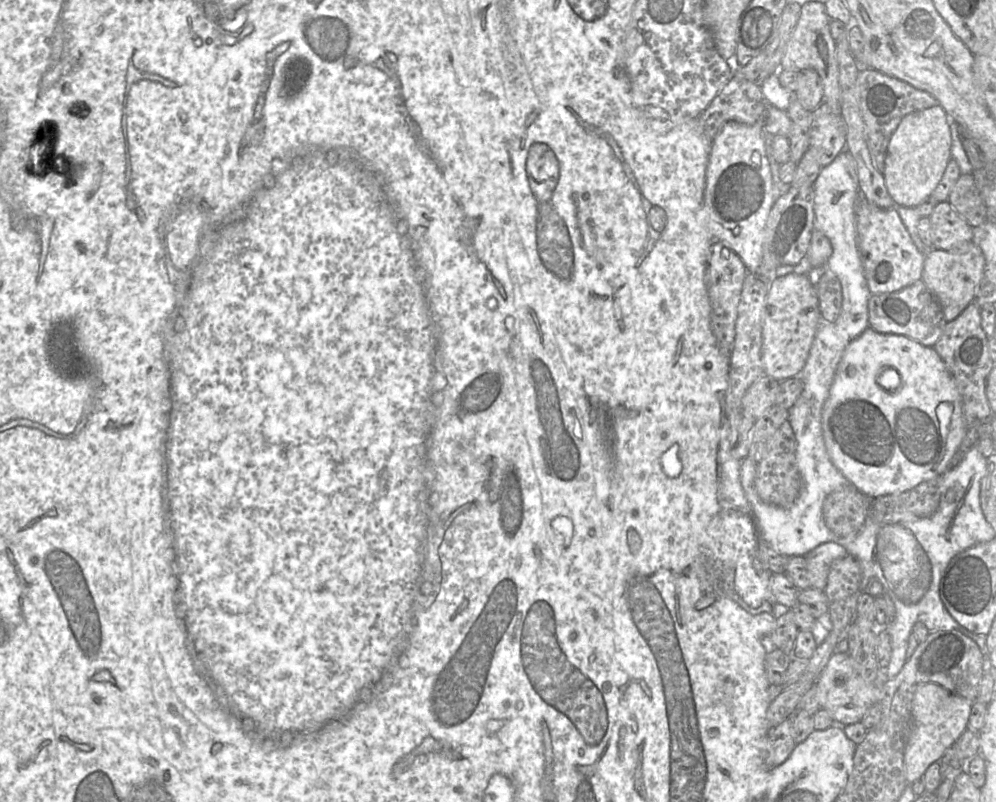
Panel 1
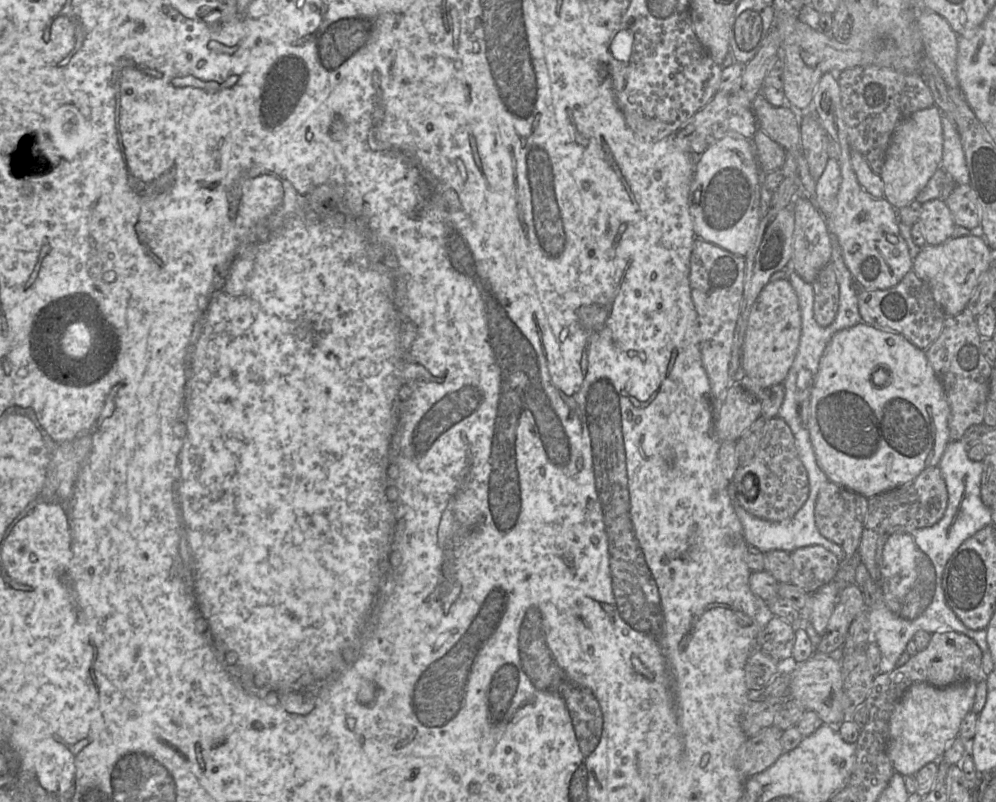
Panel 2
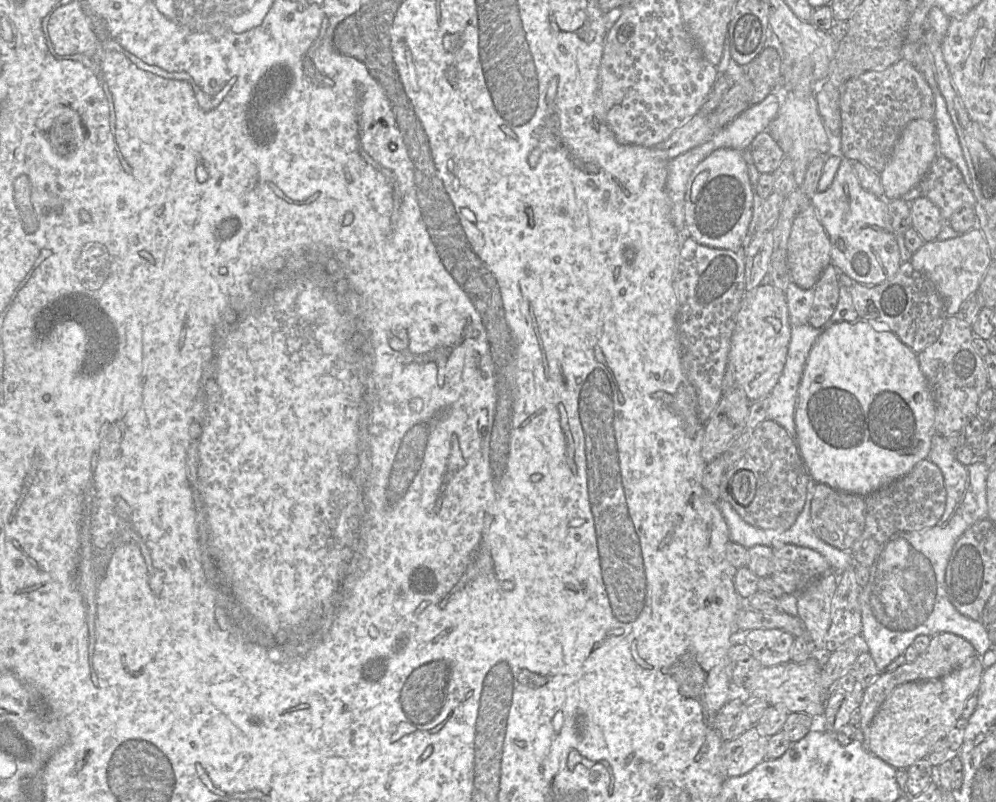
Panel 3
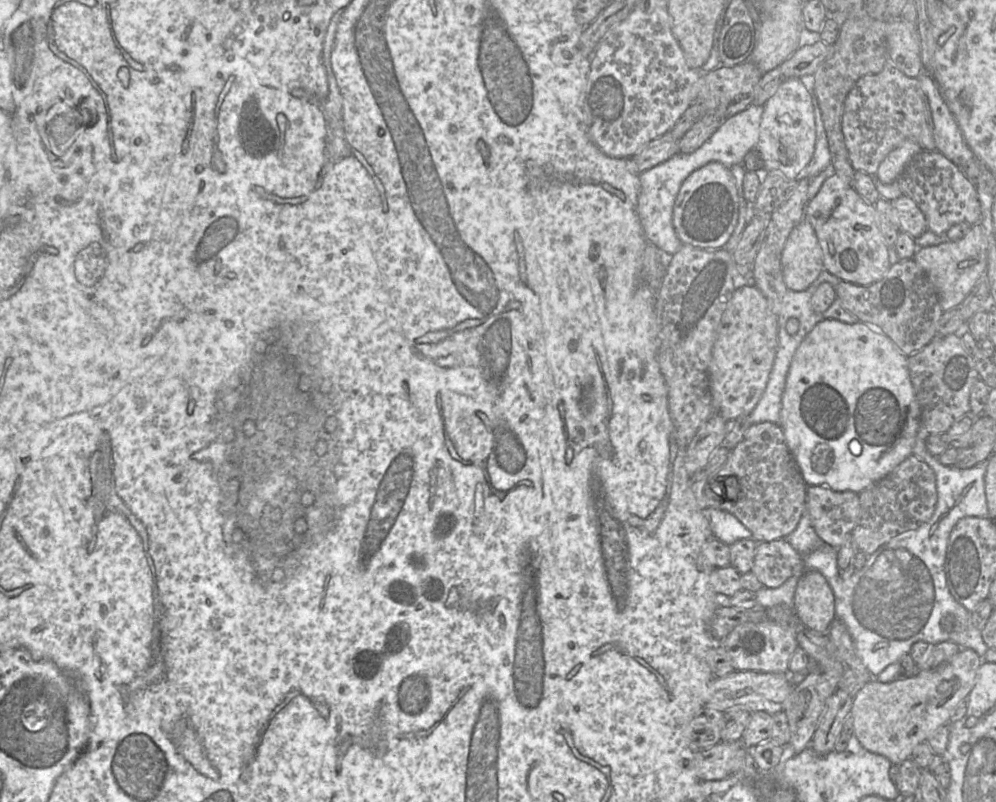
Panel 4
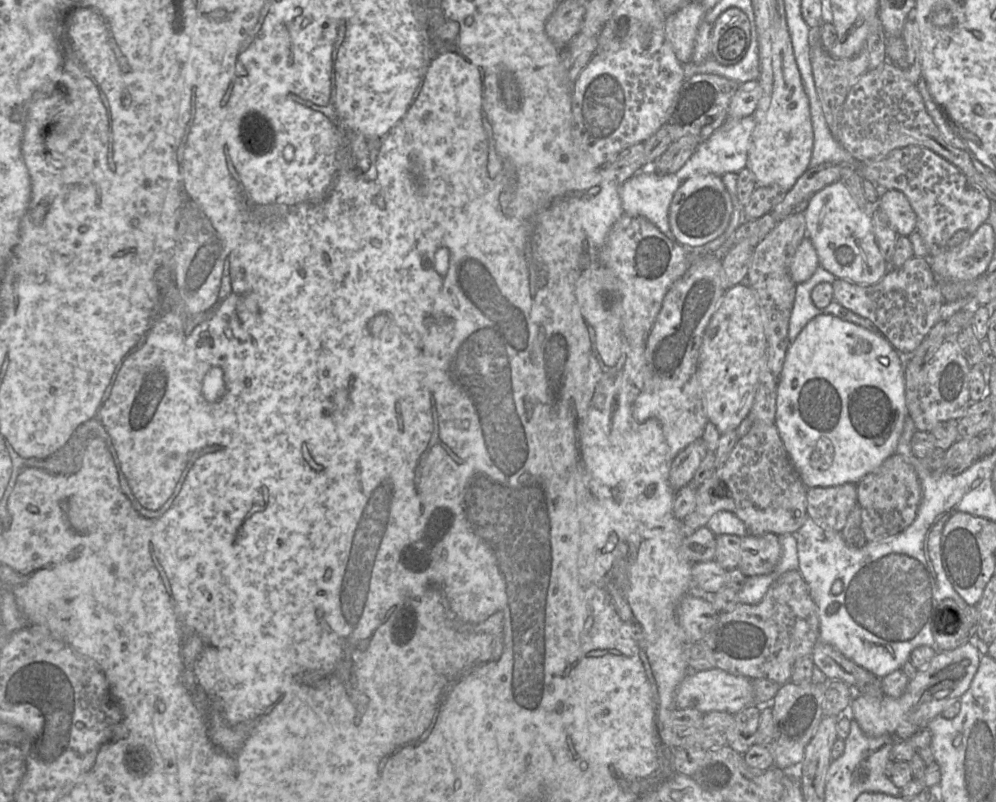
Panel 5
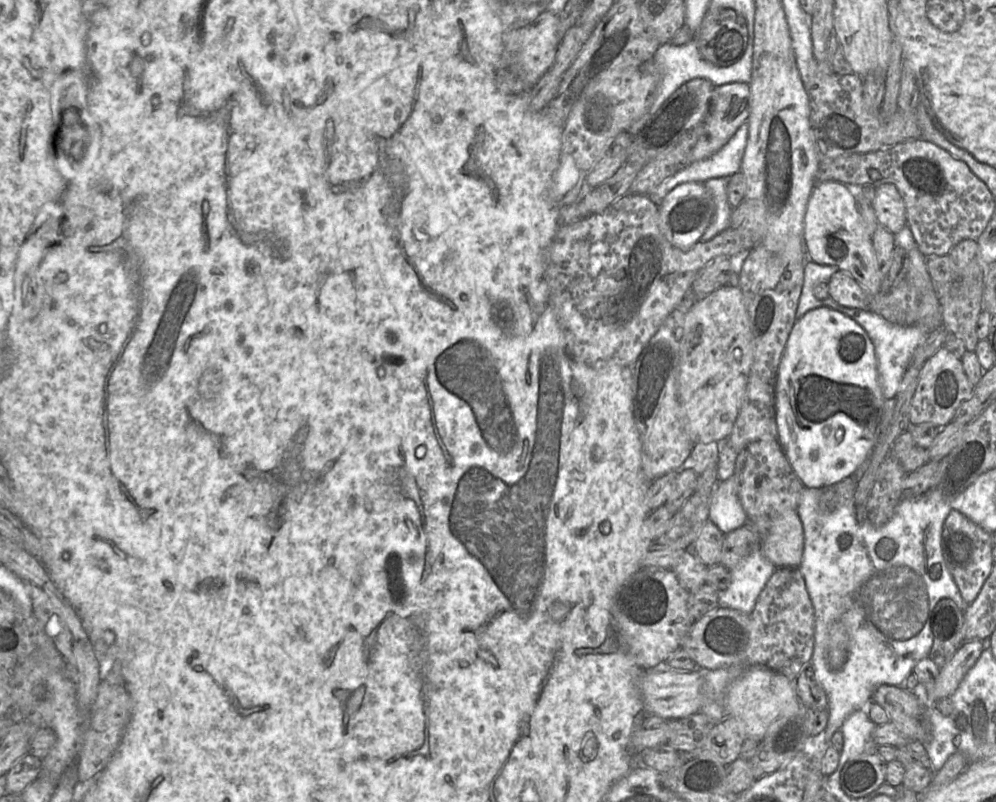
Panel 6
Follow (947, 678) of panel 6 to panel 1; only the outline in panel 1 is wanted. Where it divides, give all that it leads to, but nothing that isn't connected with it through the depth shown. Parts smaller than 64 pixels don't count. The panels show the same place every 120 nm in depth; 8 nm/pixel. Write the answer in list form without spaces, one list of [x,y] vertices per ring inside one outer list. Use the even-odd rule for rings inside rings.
[[[923,683],[918,686],[912,701],[912,725],[904,750],[908,785],[922,778],[932,763],[939,762],[946,750],[967,729],[973,702],[935,683]]]

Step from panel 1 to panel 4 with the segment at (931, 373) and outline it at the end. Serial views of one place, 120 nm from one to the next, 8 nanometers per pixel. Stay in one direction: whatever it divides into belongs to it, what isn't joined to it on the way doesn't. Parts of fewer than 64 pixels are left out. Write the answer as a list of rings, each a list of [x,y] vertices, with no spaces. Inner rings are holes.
[[[835,319],[821,321],[808,333],[792,359],[782,396],[779,425],[783,430],[787,446],[808,486],[825,486],[837,492],[852,491],[859,494],[884,478],[903,460],[912,455],[920,426],[920,408],[910,380],[908,356],[902,353],[886,335],[873,332],[865,323],[847,324]]]

